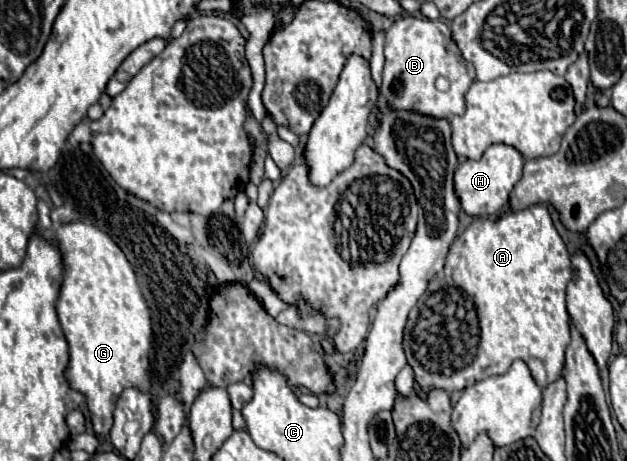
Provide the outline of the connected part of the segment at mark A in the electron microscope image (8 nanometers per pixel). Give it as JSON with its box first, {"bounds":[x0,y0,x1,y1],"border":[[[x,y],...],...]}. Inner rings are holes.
{"bounds":[403,205,571,395],"border":[[[533,205],[529,209],[515,211],[507,217],[477,217],[477,219],[473,219],[473,223],[453,241],[453,245],[447,253],[447,261],[445,261],[443,271],[435,279],[429,281],[427,291],[419,297],[417,305],[409,313],[409,319],[407,319],[407,325],[405,325],[405,335],[403,335],[403,349],[405,349],[405,355],[407,355],[407,363],[413,367],[415,381],[421,385],[421,389],[425,393],[429,393],[431,389],[443,389],[443,391],[453,395],[457,391],[463,391],[463,389],[471,387],[473,383],[477,383],[481,379],[505,373],[515,359],[521,359],[521,361],[527,363],[529,371],[533,373],[535,383],[541,389],[545,389],[551,381],[557,381],[561,377],[563,365],[565,365],[565,349],[571,341],[569,315],[567,315],[567,309],[565,309],[565,289],[567,289],[569,281],[571,281],[571,255],[569,255],[563,239],[559,237],[557,229],[553,225],[553,219],[549,215],[549,209],[545,205]]]}

